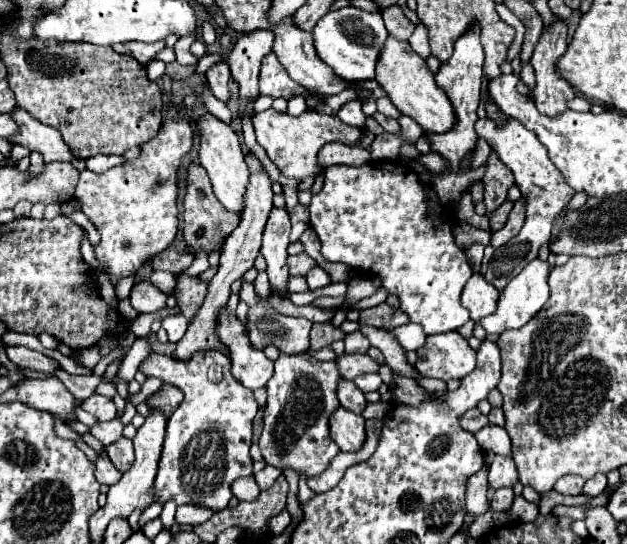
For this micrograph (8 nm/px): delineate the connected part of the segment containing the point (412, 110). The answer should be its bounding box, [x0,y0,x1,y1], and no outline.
[375,38,455,134]

